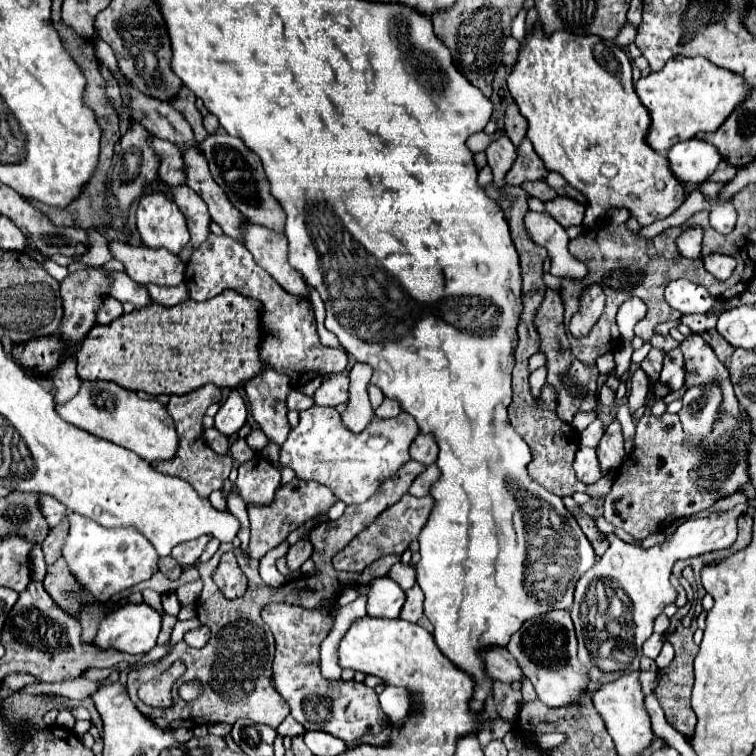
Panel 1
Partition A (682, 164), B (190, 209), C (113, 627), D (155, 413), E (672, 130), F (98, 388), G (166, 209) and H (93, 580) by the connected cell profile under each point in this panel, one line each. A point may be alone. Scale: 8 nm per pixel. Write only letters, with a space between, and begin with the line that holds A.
A
B
C
D F
E
G
H

